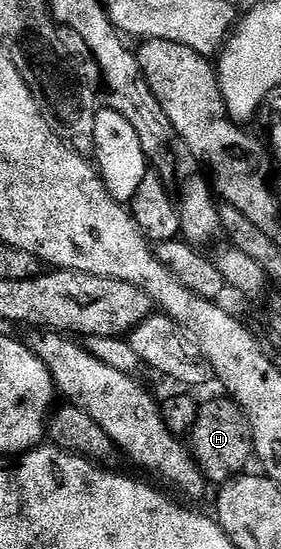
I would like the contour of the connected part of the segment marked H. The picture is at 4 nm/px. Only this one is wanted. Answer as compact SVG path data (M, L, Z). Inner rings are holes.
M222 398L199 407L199 415L189 434L191 456L211 485L222 485L244 474L255 455L255 440L251 438L251 422L247 420L247 414L234 399Z

